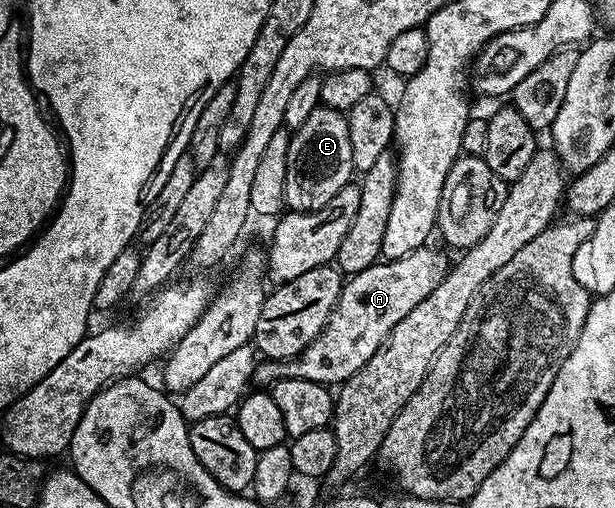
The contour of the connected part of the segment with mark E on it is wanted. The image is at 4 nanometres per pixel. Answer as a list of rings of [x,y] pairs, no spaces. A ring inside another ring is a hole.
[[[320,104],[297,129],[292,130],[287,151],[287,191],[285,192],[286,206],[294,213],[319,211],[343,191],[345,185],[354,180],[355,170],[351,159],[351,131],[346,114],[335,111],[331,107]]]

